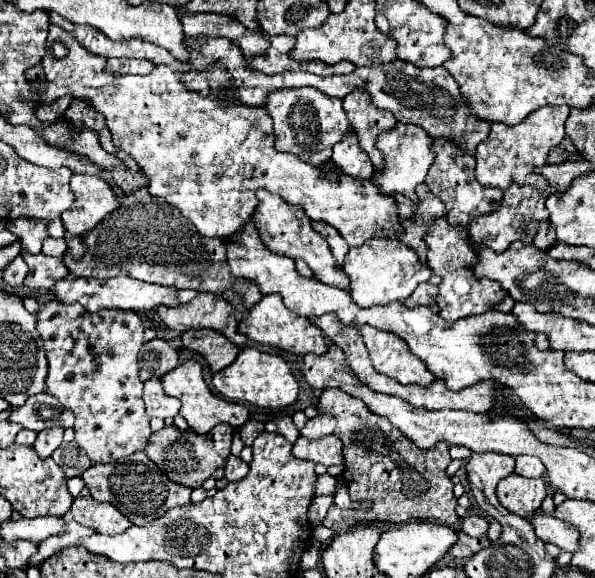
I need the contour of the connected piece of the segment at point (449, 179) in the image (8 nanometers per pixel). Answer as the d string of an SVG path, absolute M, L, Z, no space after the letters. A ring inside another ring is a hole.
M433 139L433 151L435 151L435 161L429 167L425 185L433 191L433 195L437 195L443 201L451 225L467 227L473 219L477 219L479 215L487 215L497 207L499 199L503 197L503 191L493 187L481 187L481 183L477 183L473 155L461 151L461 147L457 147L457 143L449 139Z

